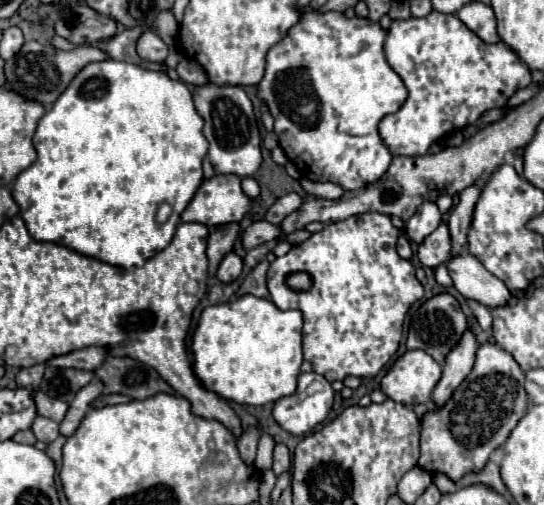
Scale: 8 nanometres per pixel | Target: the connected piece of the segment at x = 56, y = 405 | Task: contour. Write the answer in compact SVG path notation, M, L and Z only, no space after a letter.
M32 390L32 400L36 404L36 412L40 416L46 416L50 420L56 420L56 422L62 422L66 410L68 410L68 404L58 400L58 398L50 398L46 396L44 392L40 390Z

